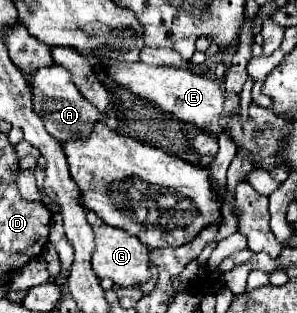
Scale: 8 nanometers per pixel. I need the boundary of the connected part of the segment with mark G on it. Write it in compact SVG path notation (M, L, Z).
M88 212L86 218L96 234L96 248L92 254L94 274L98 278L110 278L118 286L134 286L134 284L146 282L150 278L150 270L148 270L148 252L150 250L148 250L148 246L144 246L136 236L128 234L126 230L104 224L94 212Z

